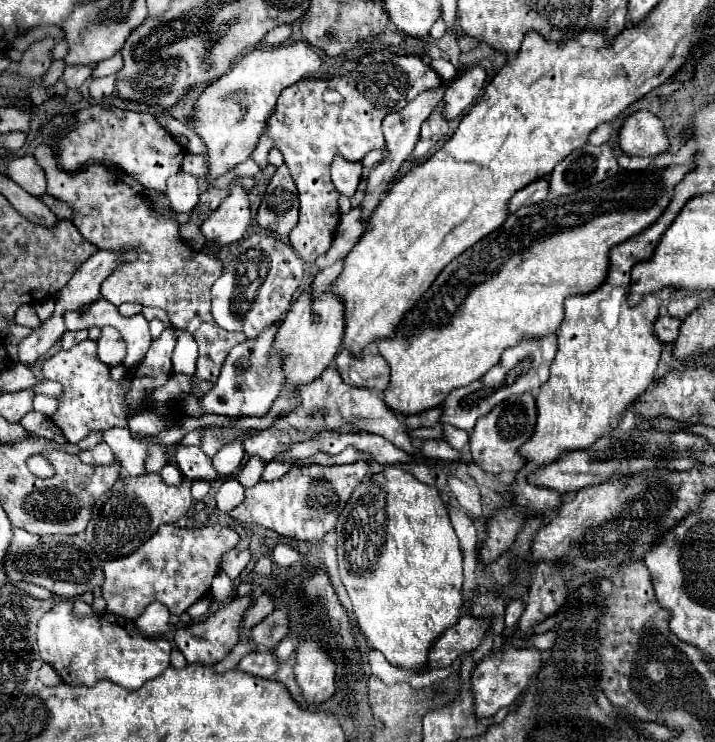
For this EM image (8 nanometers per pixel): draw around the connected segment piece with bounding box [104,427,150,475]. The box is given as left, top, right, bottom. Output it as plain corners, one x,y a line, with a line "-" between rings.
116,427
116,429
104,431
104,441
110,445
112,453
126,467
124,469
126,475
140,475
142,473
142,465
144,465
144,459
148,455
148,445
150,445
148,439
146,441
132,439
128,427

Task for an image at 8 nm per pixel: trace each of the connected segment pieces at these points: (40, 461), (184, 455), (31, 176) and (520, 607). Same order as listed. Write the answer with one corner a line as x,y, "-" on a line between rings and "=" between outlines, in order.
32,457
32,459
28,461
28,467
30,467
30,471
32,471
34,475
38,475
38,477
52,477
52,475
54,475
52,465
50,465
44,457
=
178,445
178,451
176,451
174,459
176,459
182,475
192,479
192,481
196,481
196,479
206,479
206,481
218,479
218,473
212,465
212,459
206,457
200,447
=
32,155
10,157
8,177
34,197
42,197
46,193
46,175
42,173
42,167
=
522,599
510,601
510,605
506,607
506,625
508,625
508,627
516,627
522,611
524,611
524,601
522,601

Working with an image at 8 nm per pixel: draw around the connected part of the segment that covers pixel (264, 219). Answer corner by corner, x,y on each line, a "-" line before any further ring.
284,165
276,169
268,183
256,219
260,227
278,233
282,239
286,239
298,223
298,193
290,171

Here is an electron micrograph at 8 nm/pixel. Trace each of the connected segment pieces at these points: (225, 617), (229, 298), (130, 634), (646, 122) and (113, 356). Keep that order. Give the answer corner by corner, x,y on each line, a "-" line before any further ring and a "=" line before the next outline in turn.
234,597
232,601
228,601
226,605
222,605
216,613
212,613
206,621
186,627
186,629
178,629
174,635
176,647
184,653
188,663
200,663
200,665
214,665
218,661
222,661
232,649
234,645
240,641
240,627
244,621
244,613
246,609
252,605
252,597
=
252,233
230,247
224,273
212,287
212,317
222,329
242,331
246,333
248,339
252,339
270,323
280,321
290,311
290,305
298,293
302,275
304,275
304,261
298,257
298,253
294,253
294,249
290,249
288,243
276,239
276,235
=
72,601
56,603
38,623
38,649
44,663
52,665
68,685
94,685
100,679
114,681
126,689
140,689
170,665
170,643
136,633
134,621
114,615
74,615
=
632,113
618,131
618,147
626,155
656,157
668,149
668,137
664,125
654,113
=
104,327
98,339
98,357
108,365
116,367
122,365
126,357
126,343
122,341
120,333
114,327

